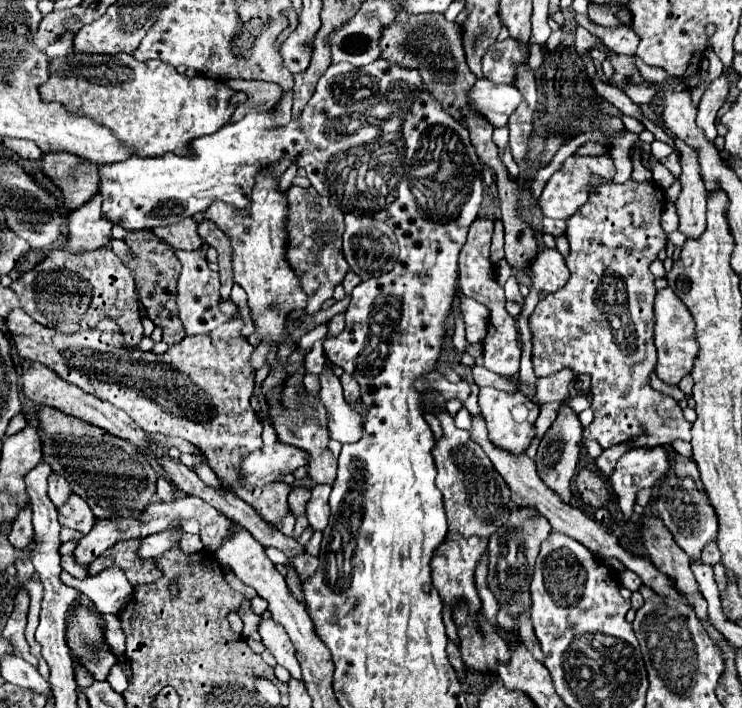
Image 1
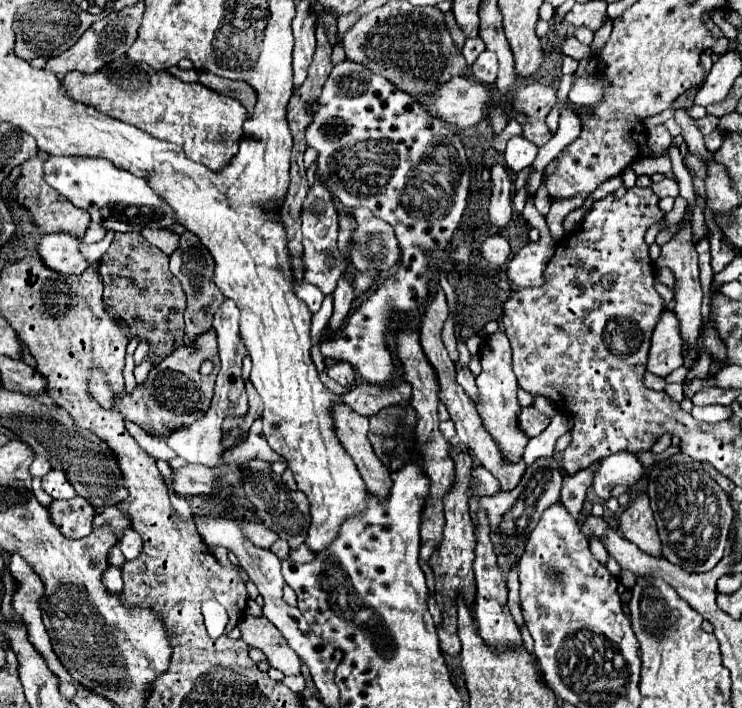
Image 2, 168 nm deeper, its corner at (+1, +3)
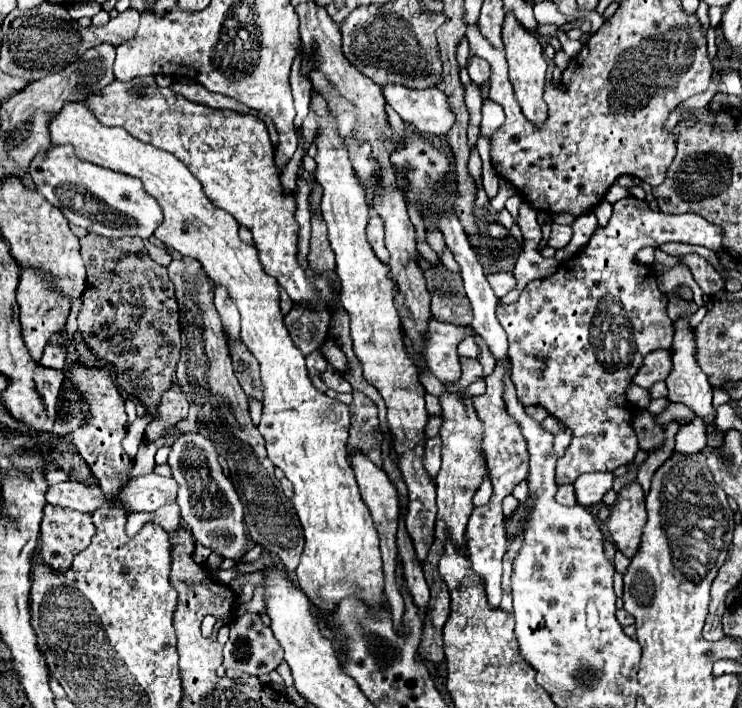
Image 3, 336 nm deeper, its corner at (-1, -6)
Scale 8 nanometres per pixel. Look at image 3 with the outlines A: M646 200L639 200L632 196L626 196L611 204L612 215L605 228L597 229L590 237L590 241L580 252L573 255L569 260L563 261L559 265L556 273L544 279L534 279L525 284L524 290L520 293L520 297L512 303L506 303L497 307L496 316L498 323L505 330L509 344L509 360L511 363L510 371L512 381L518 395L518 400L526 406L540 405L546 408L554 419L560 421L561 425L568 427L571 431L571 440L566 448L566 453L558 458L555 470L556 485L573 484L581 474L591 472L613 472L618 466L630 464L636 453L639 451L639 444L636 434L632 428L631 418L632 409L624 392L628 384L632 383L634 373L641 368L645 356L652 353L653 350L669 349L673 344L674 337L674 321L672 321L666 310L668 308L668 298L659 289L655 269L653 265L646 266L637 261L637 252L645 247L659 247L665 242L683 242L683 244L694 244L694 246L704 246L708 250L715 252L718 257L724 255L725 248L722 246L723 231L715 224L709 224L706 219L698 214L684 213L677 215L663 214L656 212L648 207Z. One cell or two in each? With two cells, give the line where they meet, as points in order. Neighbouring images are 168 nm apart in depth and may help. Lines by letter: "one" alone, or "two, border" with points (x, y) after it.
A: one

